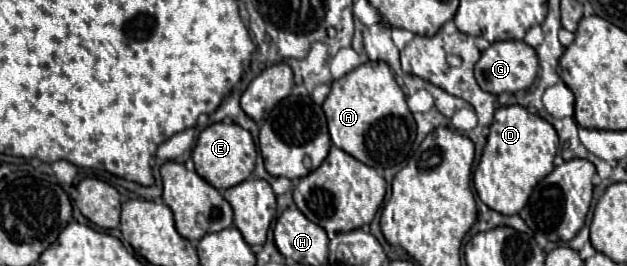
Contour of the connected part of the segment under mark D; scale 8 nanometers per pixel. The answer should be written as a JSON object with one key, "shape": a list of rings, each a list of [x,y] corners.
{"shape":[[[518,104],[498,108],[490,124],[490,134],[486,138],[482,158],[472,176],[480,200],[496,212],[508,216],[518,214],[526,204],[532,188],[552,172],[556,152],[558,136],[552,124]]]}

